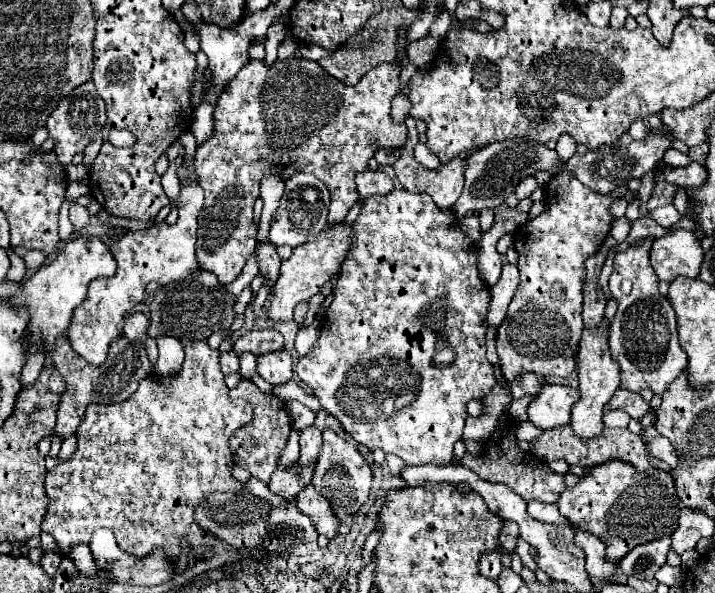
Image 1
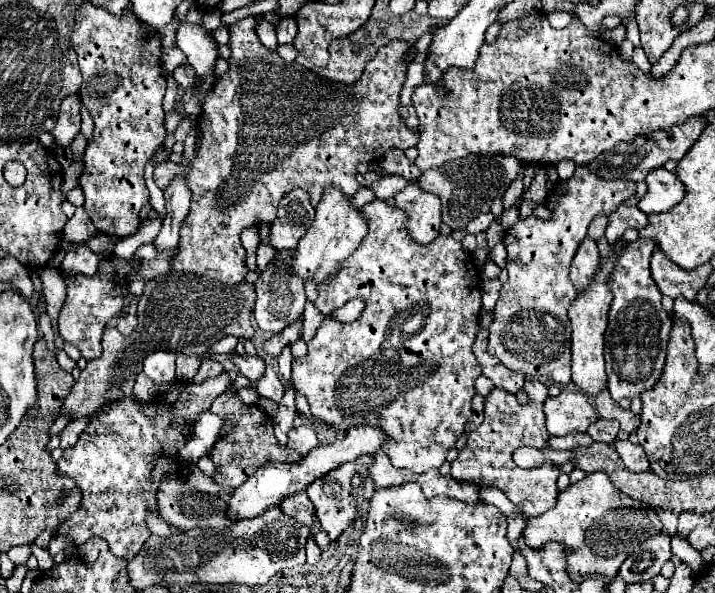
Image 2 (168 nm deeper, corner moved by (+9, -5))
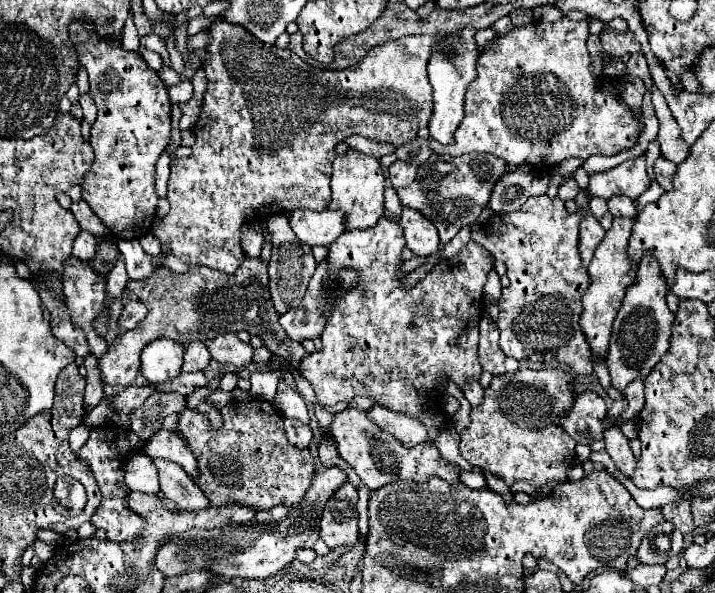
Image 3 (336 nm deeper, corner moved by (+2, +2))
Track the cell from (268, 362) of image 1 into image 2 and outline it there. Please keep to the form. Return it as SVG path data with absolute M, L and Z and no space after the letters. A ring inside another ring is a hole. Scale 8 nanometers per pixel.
M236 356L234 358L234 364L238 366L238 370L254 384L254 382L258 382L262 376L264 376L264 368L266 368L266 364L264 364L264 360L260 358L260 356Z

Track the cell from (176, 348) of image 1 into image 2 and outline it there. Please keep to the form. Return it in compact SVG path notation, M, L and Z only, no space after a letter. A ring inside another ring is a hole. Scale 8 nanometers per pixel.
M156 352L144 360L144 374L154 382L172 382L176 378L176 356L172 352Z

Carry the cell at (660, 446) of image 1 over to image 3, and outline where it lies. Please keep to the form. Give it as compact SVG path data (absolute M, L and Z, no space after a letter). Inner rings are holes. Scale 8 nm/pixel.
M619 427L607 429L607 433L605 433L603 439L605 439L605 451L611 455L611 459L613 459L615 465L617 465L617 469L619 469L623 475L631 477L631 473L633 473L637 461L635 461L631 449L629 449L629 439L621 433Z

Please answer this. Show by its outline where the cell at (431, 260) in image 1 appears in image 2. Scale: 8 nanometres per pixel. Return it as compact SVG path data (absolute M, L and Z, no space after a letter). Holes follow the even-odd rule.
M372 200L366 206L360 208L362 216L368 222L368 234L364 236L360 248L340 266L340 272L328 280L328 284L320 284L318 286L318 298L316 298L316 306L318 310L322 310L322 314L326 316L324 322L320 324L320 328L316 330L314 338L308 342L308 354L304 358L292 360L292 384L296 388L296 392L300 392L302 396L306 396L308 404L310 404L310 412L320 418L322 422L326 422L328 426L332 426L338 434L344 434L348 428L352 426L376 426L380 428L388 440L382 444L382 450L388 454L390 462L396 468L408 468L412 472L426 472L432 468L440 468L446 460L446 452L456 444L456 438L464 432L464 424L466 420L472 416L472 396L474 392L474 382L476 378L482 374L480 372L480 364L476 362L476 356L472 352L472 344L476 340L478 334L478 314L482 310L482 296L480 296L480 278L478 278L478 270L476 264L472 260L472 256L468 252L464 252L462 244L456 242L452 236L444 236L440 234L434 242L430 244L418 244L410 238L406 222L408 222L408 214L398 208L392 206L384 200ZM352 298L362 298L366 302L366 308L362 312L362 316L350 324L342 324L334 318L330 318L330 312L344 306L348 300Z

